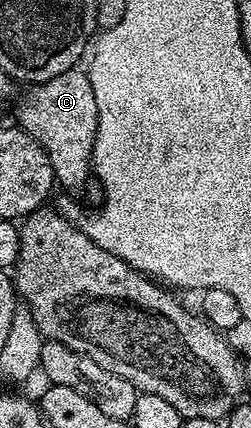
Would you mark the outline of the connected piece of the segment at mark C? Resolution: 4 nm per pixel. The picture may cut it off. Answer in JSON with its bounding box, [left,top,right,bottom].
[17,69,101,203]

